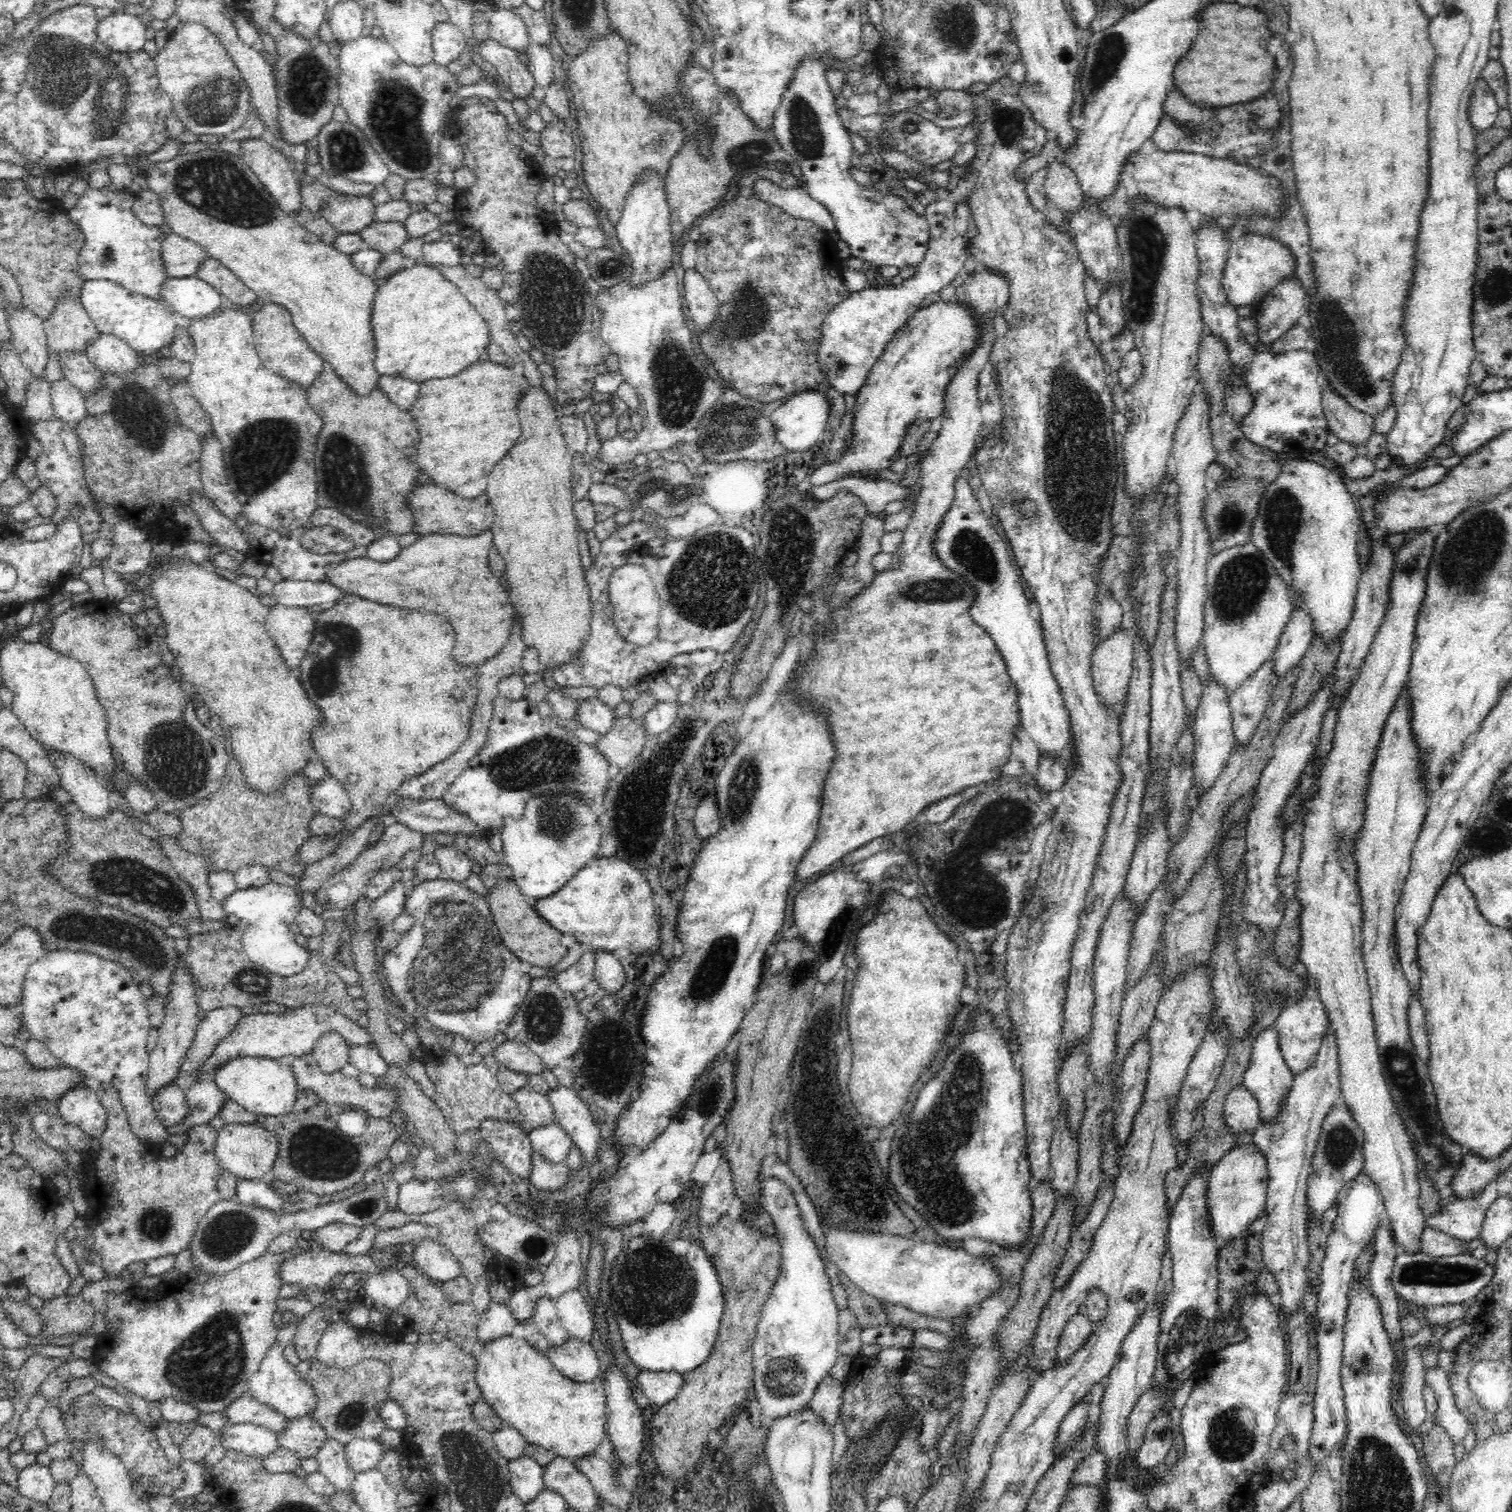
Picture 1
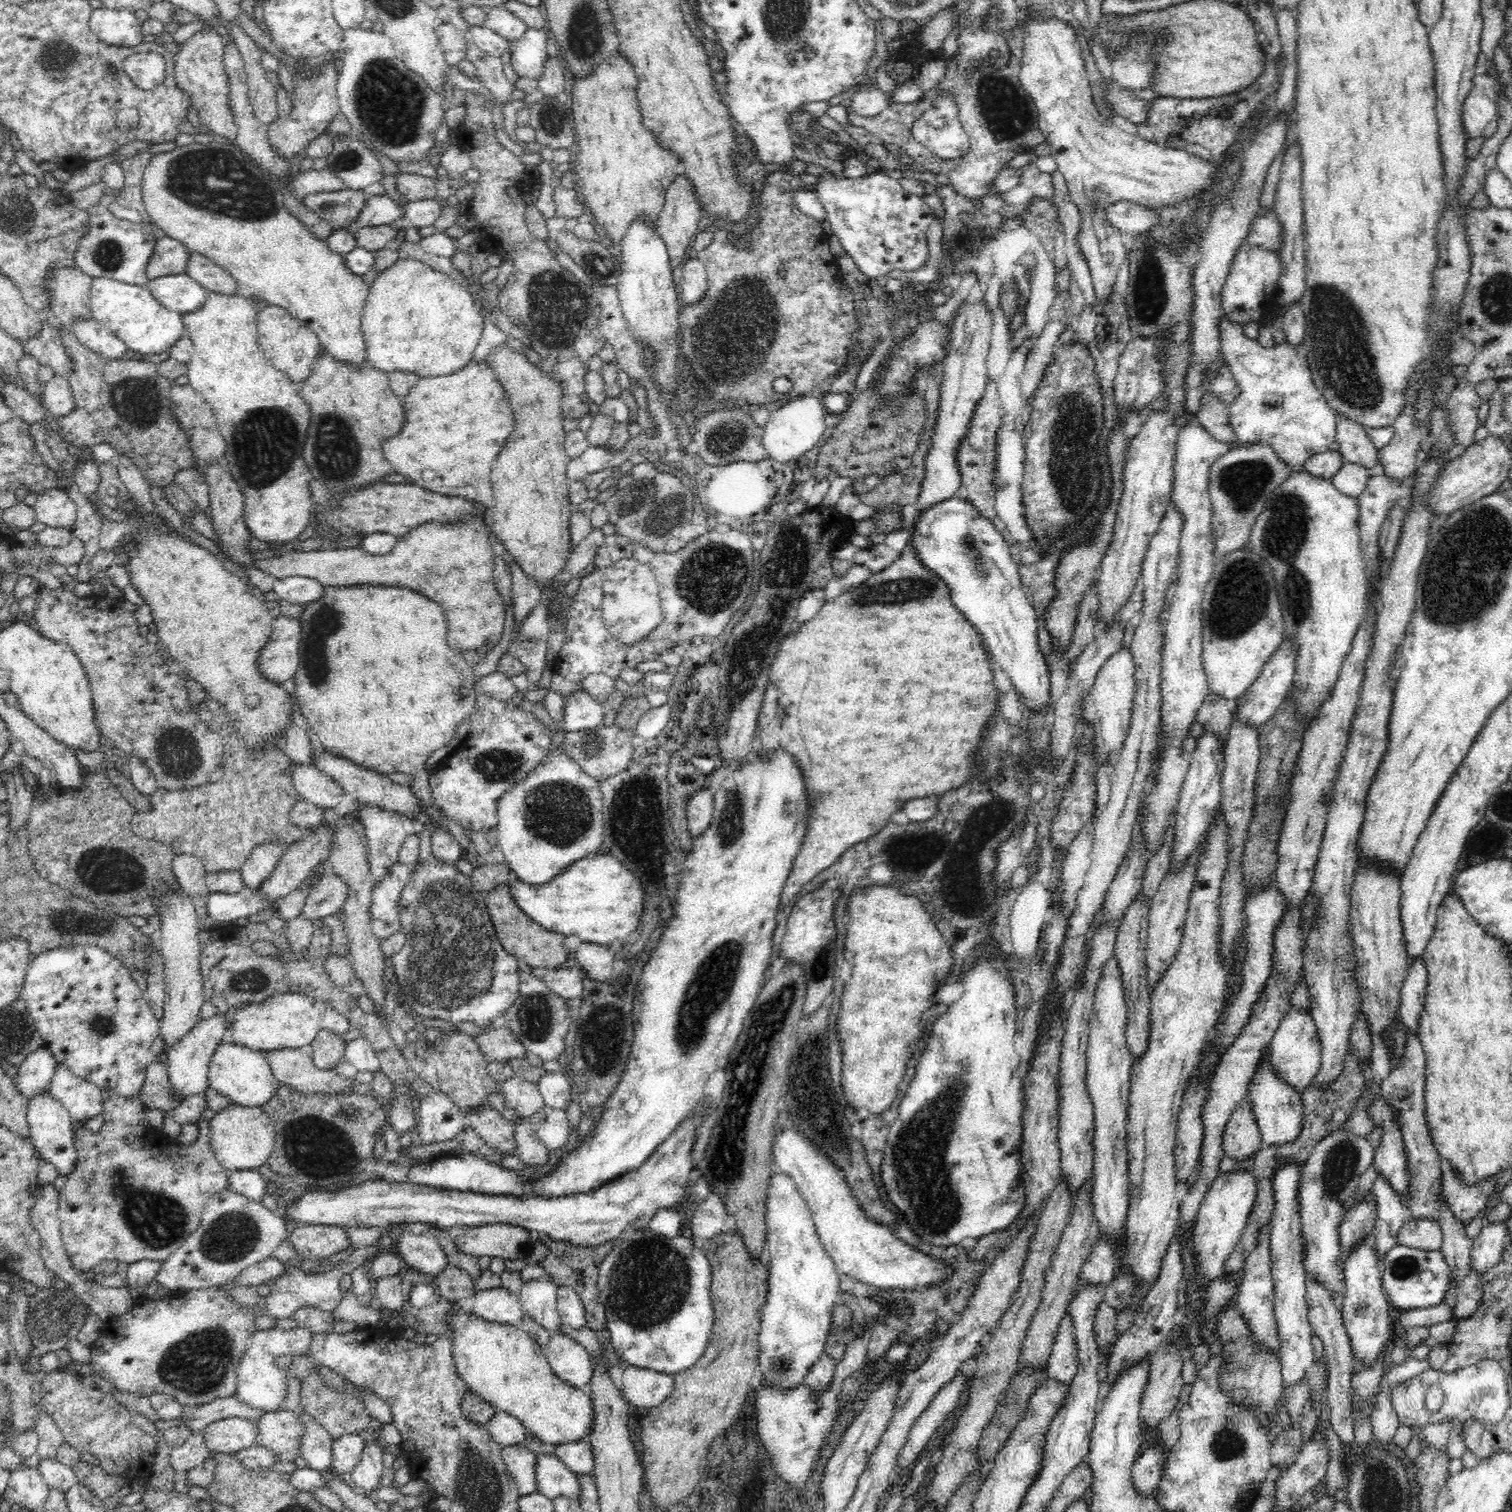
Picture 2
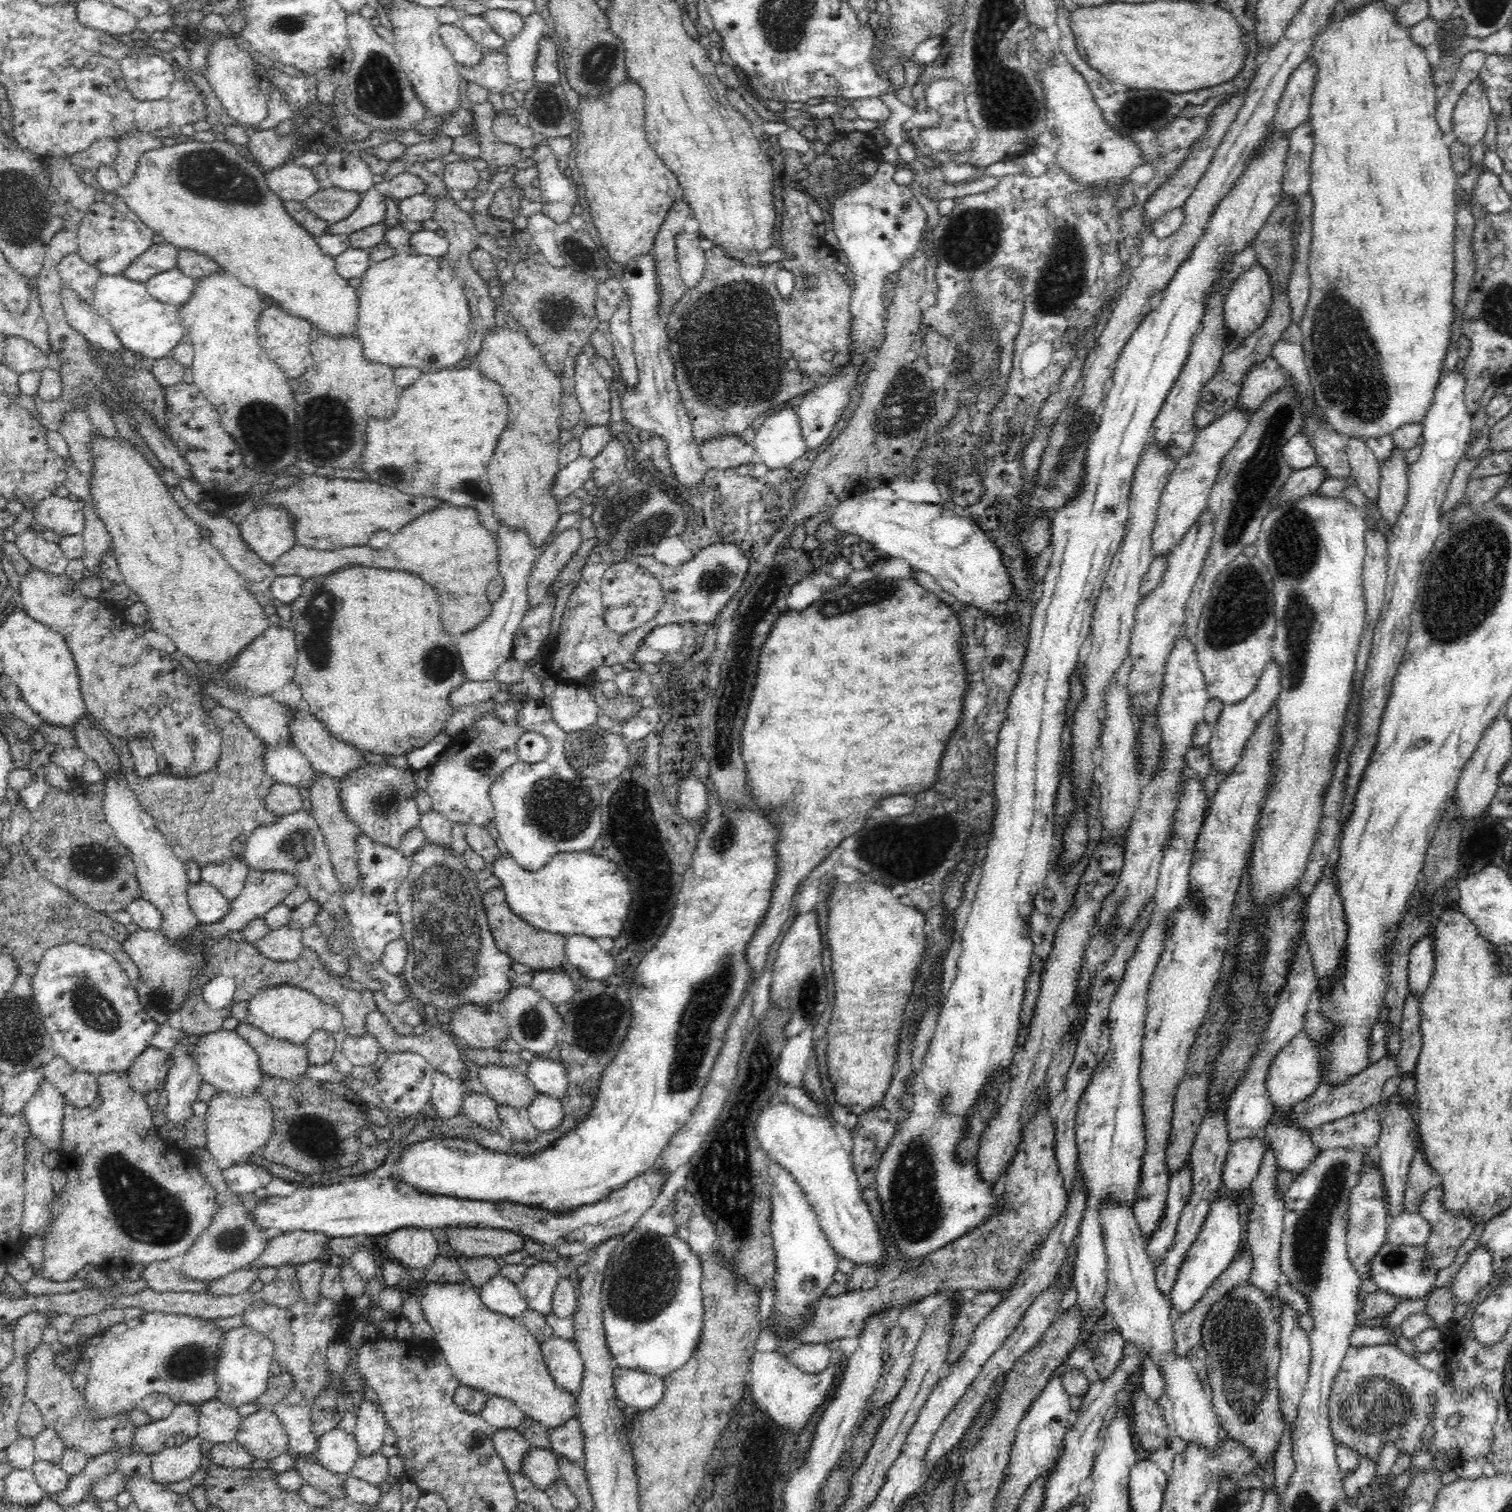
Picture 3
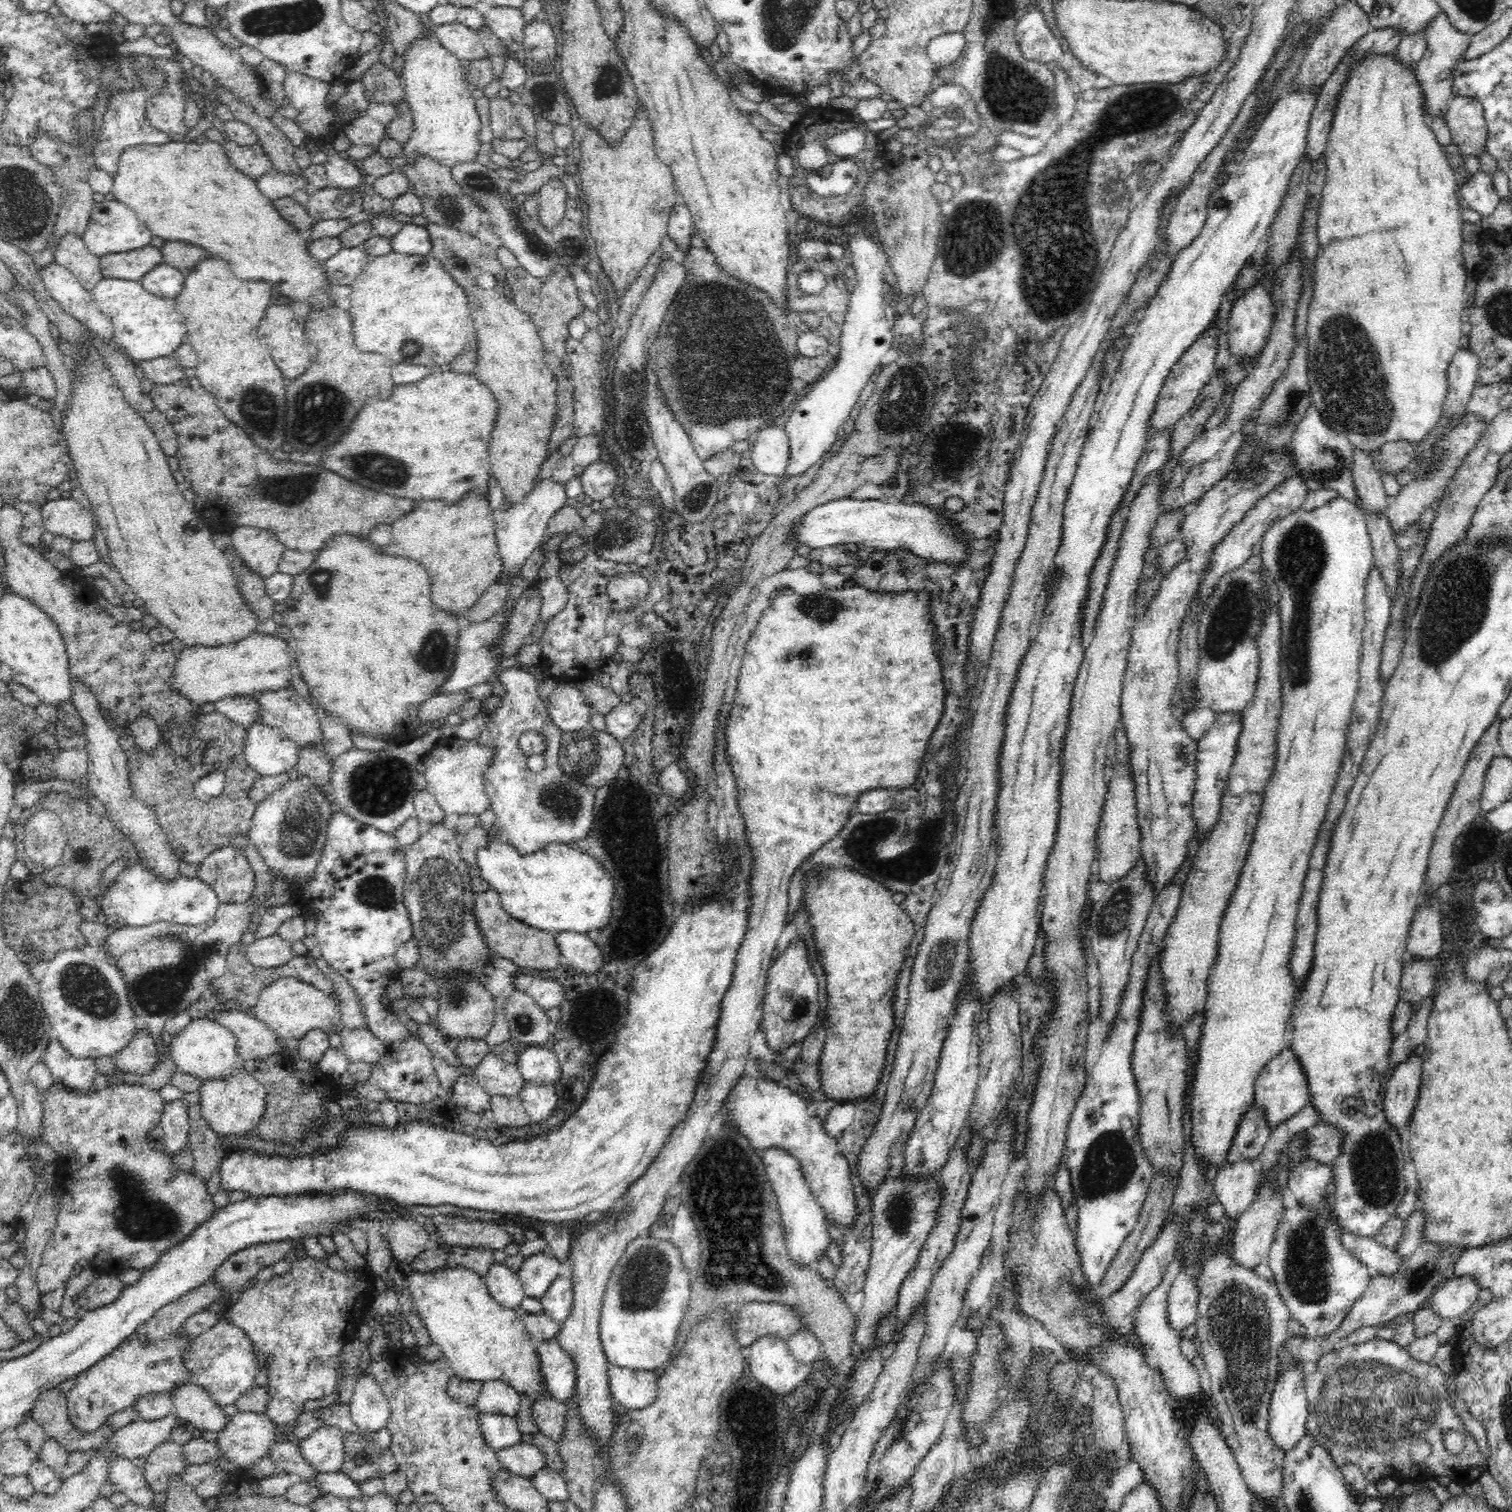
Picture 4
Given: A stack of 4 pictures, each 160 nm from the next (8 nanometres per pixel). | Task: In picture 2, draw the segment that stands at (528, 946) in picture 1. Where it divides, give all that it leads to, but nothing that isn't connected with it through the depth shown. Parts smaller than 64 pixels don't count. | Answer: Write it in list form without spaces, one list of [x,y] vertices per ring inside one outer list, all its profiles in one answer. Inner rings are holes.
[[[500,884],[487,891],[487,907],[491,916],[497,940],[504,950],[515,956],[520,963],[528,964],[532,968],[558,969],[571,962],[571,955],[564,950],[566,935],[561,935],[540,926],[532,918],[526,916],[514,902],[511,895],[511,885]]]

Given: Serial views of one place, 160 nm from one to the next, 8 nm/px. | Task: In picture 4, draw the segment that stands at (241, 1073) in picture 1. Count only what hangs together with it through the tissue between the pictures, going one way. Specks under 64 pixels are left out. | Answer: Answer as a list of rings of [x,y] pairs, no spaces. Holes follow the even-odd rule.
[[[202,1016],[189,1022],[171,1038],[170,1056],[178,1071],[200,1079],[221,1079],[233,1075],[238,1063],[236,1037],[231,1030]]]

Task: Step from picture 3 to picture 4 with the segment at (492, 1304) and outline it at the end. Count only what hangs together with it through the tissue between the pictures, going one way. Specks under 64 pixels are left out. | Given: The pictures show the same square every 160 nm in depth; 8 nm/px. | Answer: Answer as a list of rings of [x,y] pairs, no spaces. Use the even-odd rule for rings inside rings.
[[[495,1261],[492,1264],[483,1280],[492,1299],[508,1309],[518,1310],[520,1303],[527,1296],[517,1272],[500,1262]]]

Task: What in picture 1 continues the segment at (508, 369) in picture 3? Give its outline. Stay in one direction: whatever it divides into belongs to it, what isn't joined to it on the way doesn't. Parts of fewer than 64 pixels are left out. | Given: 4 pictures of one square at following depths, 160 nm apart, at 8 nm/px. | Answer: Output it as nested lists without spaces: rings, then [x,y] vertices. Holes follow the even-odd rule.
[[[530,385],[528,390],[524,390],[524,394],[520,396],[520,402],[518,402],[518,418],[520,418],[520,424],[522,424],[522,434],[516,442],[516,446],[512,446],[512,450],[494,466],[494,470],[490,472],[490,482],[488,482],[488,488],[485,493],[488,495],[490,504],[492,505],[495,519],[491,526],[491,532],[493,533],[493,546],[498,549],[498,552],[504,556],[504,562],[506,563],[506,578],[508,578],[508,584],[512,586],[512,592],[510,592],[510,598],[516,604],[516,614],[520,617],[520,628],[522,633],[522,641],[526,643],[528,647],[534,647],[538,655],[540,655],[540,668],[551,668],[554,670],[557,666],[564,663],[571,663],[576,657],[579,658],[579,650],[583,647],[583,640],[590,634],[589,620],[592,616],[590,595],[588,592],[586,582],[586,571],[582,567],[580,561],[580,553],[578,553],[578,535],[579,529],[577,526],[577,518],[573,511],[573,490],[571,485],[571,478],[573,473],[573,453],[566,446],[565,438],[556,416],[556,410],[552,407],[552,398],[550,394],[544,390],[544,388],[537,388]]]

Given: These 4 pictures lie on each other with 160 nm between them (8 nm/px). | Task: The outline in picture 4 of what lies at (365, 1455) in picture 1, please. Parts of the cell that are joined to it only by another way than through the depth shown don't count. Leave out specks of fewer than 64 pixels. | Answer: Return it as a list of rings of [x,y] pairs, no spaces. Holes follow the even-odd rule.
[[[322,1425],[307,1439],[297,1442],[304,1460],[317,1472],[336,1472],[344,1460],[344,1431],[335,1426]]]

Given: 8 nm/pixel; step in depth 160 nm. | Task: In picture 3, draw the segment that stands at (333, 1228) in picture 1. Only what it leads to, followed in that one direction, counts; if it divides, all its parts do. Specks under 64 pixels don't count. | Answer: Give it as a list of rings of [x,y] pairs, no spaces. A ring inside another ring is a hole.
[[[296,1230],[272,1238],[263,1254],[250,1266],[256,1269],[268,1266],[302,1265],[328,1257],[328,1234]]]

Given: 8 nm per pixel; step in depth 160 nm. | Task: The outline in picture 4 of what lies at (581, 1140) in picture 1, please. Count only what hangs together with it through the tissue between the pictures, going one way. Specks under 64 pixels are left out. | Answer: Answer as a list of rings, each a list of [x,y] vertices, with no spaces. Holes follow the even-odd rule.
[[[549,1045],[525,1046],[518,1055],[517,1065],[527,1081],[551,1085],[560,1078],[560,1062]]]

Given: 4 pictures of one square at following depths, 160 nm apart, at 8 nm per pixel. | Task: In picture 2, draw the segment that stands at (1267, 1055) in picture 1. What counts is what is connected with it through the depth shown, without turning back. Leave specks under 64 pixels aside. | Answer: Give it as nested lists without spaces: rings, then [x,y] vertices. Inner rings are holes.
[[[1267,1056],[1261,1058],[1262,1064],[1258,1064],[1249,1083],[1247,1100],[1251,1103],[1261,1132],[1262,1146],[1282,1146],[1300,1136],[1302,1116],[1304,1116],[1303,1100],[1300,1092],[1277,1077],[1269,1058]]]

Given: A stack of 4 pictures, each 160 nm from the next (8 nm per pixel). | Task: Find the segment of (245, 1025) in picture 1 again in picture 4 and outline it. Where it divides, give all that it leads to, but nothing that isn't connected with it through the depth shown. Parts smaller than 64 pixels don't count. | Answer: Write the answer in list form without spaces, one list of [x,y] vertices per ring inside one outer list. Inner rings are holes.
[[[294,977],[277,978],[270,986],[262,989],[254,1008],[255,1018],[268,1025],[282,1041],[297,1043],[306,1032],[320,1028],[330,1035],[345,1028],[339,1005],[322,990]]]

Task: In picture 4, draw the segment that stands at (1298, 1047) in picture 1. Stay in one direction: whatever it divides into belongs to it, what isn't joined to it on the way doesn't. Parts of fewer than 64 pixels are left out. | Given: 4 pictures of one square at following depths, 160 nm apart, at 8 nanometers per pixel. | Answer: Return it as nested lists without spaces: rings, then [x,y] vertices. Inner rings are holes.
[[[1288,1046],[1280,1050],[1261,1070],[1255,1084],[1255,1105],[1263,1110],[1270,1129],[1286,1122],[1309,1104],[1309,1088],[1302,1065]]]

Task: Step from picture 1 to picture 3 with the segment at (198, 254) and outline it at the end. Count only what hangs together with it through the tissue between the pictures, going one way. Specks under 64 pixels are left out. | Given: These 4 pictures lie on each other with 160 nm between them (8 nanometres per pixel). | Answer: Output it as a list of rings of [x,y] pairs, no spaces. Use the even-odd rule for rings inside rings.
[[[168,242],[152,243],[128,269],[124,269],[124,277],[145,284],[152,276],[177,268],[178,250],[178,247]]]

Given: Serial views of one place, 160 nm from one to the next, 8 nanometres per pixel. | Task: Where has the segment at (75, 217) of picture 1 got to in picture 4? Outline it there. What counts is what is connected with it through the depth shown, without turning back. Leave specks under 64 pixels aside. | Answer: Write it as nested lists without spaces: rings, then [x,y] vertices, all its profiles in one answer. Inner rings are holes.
[[[107,197],[102,202],[94,204],[90,220],[81,237],[84,239],[88,251],[102,258],[106,254],[124,254],[124,252],[140,250],[140,248],[150,245],[152,236],[152,231],[136,218],[133,210],[116,199]]]

